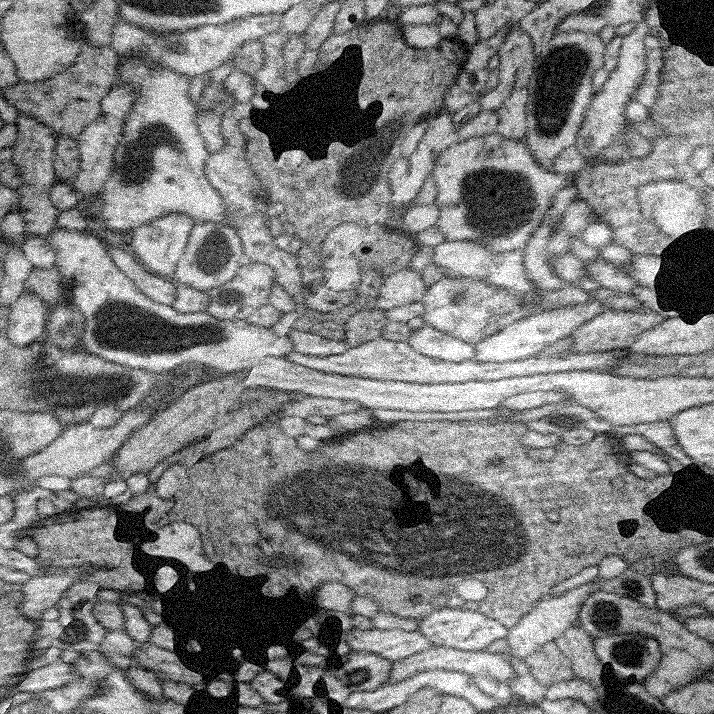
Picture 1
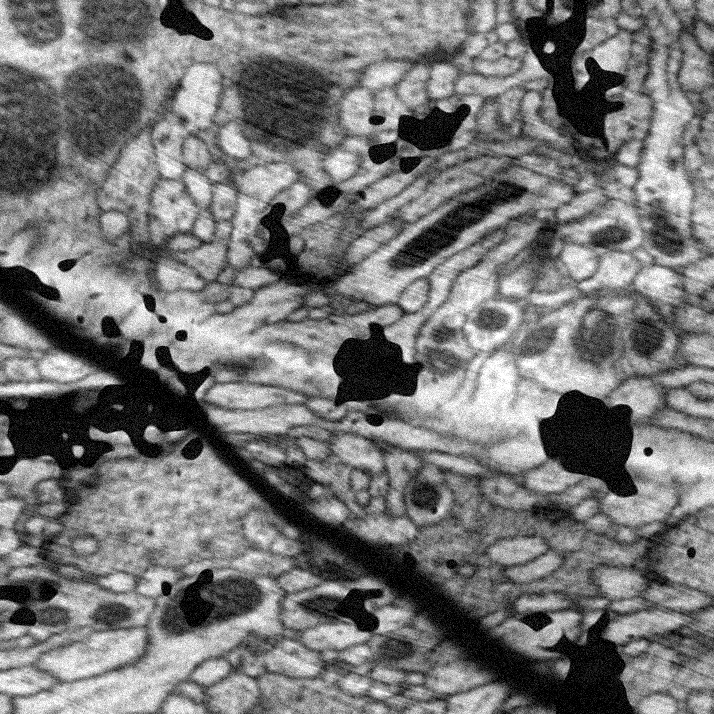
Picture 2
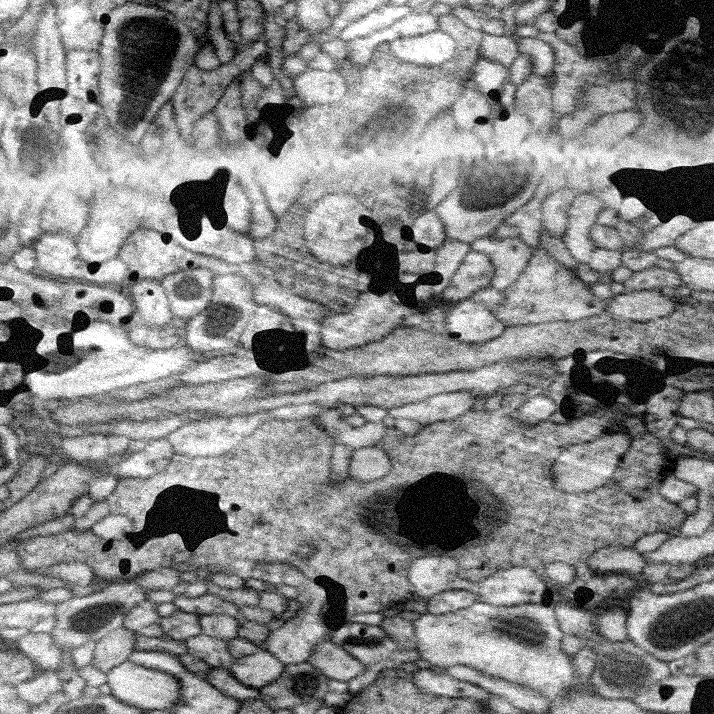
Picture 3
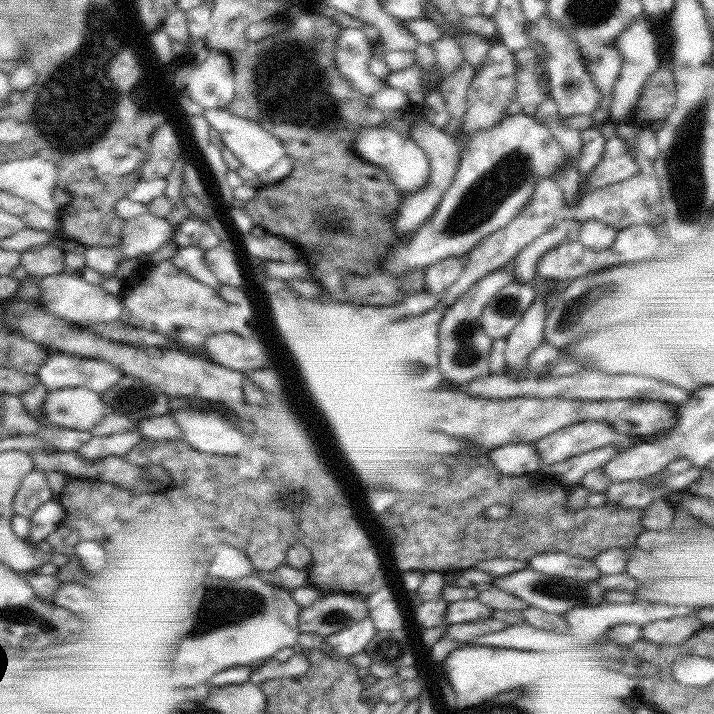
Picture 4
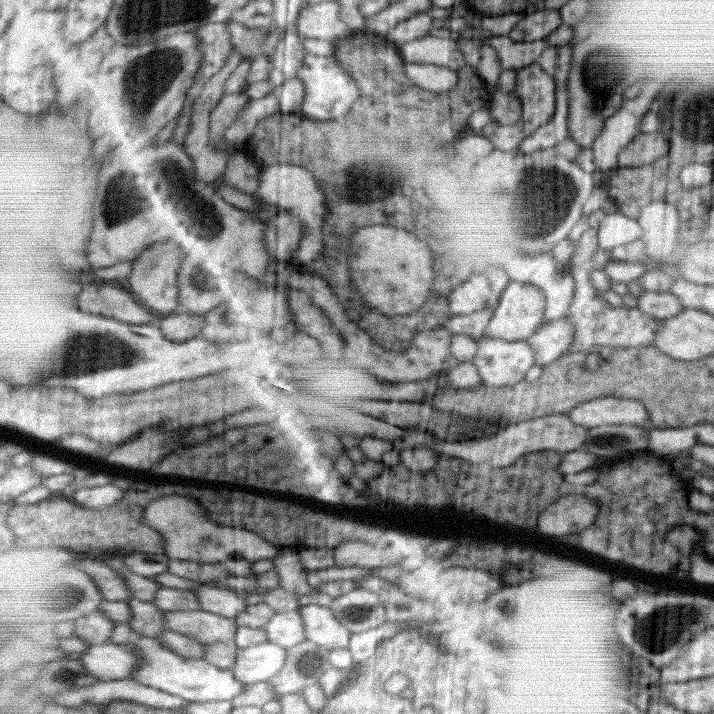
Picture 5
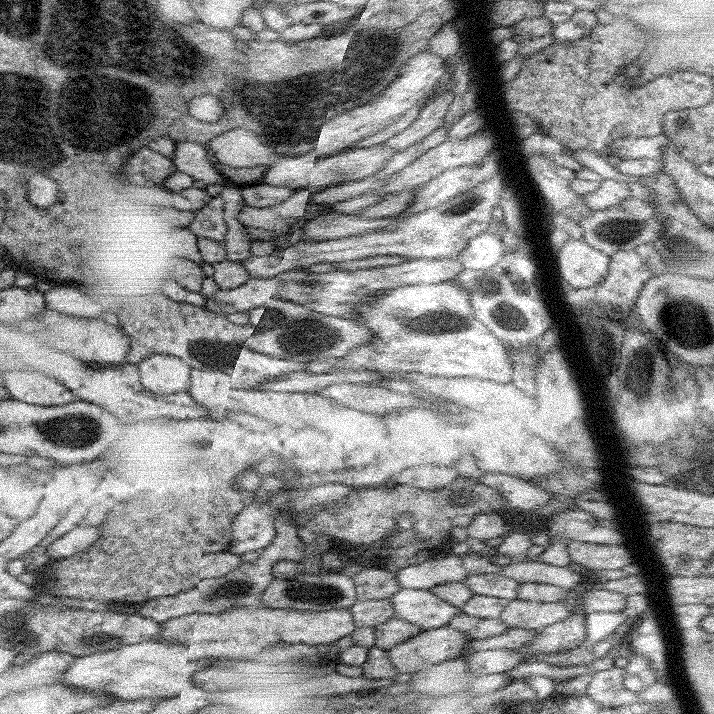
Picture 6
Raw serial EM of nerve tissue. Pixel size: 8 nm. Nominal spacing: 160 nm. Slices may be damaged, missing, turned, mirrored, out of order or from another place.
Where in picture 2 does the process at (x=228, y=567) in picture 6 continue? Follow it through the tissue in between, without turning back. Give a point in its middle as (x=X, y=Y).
(x=152, y=585)

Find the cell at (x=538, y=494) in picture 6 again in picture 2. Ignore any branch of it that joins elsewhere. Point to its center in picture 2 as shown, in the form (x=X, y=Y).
(x=369, y=531)

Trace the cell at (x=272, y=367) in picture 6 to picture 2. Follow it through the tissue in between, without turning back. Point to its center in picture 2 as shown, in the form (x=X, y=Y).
(x=241, y=396)

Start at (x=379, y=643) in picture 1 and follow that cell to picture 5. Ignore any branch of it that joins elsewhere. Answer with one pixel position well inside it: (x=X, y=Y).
(x=514, y=616)

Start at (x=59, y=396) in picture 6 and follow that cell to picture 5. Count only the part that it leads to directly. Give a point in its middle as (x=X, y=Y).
(x=611, y=411)

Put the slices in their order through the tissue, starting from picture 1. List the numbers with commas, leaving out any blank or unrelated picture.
1, 5, 3, 4, 2, 6

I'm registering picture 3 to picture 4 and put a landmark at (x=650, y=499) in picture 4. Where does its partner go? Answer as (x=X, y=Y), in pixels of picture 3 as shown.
(x=37, y=522)

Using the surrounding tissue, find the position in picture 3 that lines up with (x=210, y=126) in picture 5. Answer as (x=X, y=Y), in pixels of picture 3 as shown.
(x=210, y=114)

